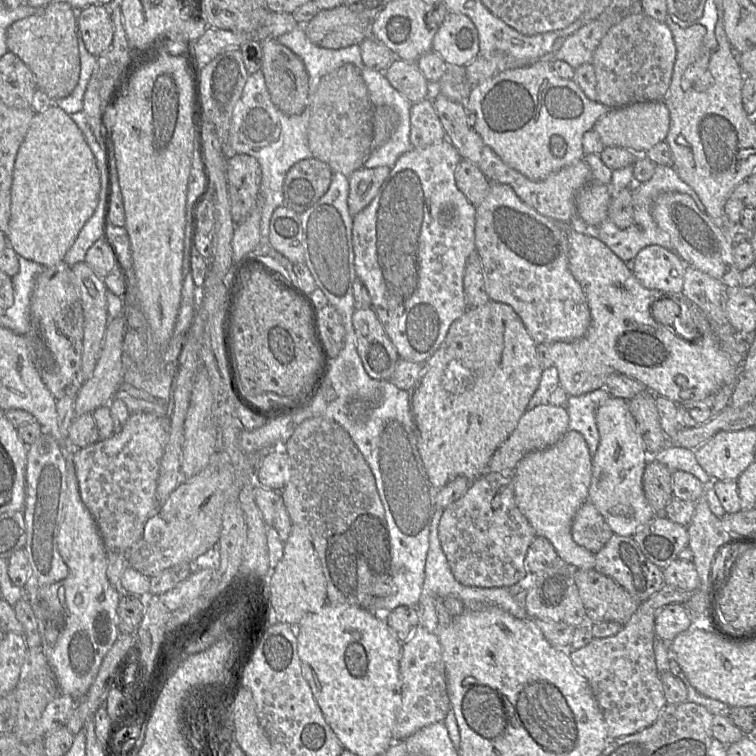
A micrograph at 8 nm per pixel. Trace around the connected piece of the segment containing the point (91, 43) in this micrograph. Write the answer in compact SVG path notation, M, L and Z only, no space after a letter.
M95 4L77 12L77 27L87 51L95 57L103 55L114 35L109 9L105 5Z

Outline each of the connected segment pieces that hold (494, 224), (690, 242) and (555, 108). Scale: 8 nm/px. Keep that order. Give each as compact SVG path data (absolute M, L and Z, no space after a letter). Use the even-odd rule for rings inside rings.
M490 183L487 195L476 206L475 250L483 267L489 299L510 305L537 344L574 341L586 334L591 314L582 287L568 268L567 233L556 221L526 205L509 185Z
M661 193L653 203L651 214L657 226L669 235L674 252L684 263L719 280L727 287L741 285L741 272L733 258L734 245L726 238L722 228L698 209L689 195Z
M550 61L508 69L474 86L465 109L483 142L509 167L534 181L583 159L584 133L611 110L587 98L573 79L561 78Z

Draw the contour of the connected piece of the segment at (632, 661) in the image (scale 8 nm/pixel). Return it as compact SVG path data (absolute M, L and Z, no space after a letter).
M664 584L614 636L593 638L585 647L570 650L574 666L586 677L604 715L611 740L634 734L652 725L667 705L656 667L654 640L657 613L670 604L686 604L694 592Z

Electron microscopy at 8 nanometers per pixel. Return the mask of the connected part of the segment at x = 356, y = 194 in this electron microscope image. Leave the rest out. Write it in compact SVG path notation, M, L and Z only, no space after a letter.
M360 168L349 177L348 210L352 217L367 207L378 193L391 168Z

